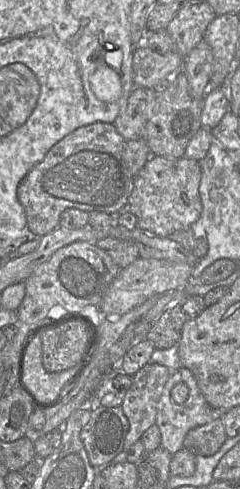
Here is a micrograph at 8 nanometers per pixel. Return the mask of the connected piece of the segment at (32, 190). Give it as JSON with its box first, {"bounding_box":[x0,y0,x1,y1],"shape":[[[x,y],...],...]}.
{"bounding_box":[17,122,133,238],"shape":[[[96,122],[77,128],[56,143],[17,187],[29,237],[41,238],[52,233],[59,226],[61,214],[69,208],[112,216],[126,210],[133,177],[123,161],[124,142],[113,124]]]}

